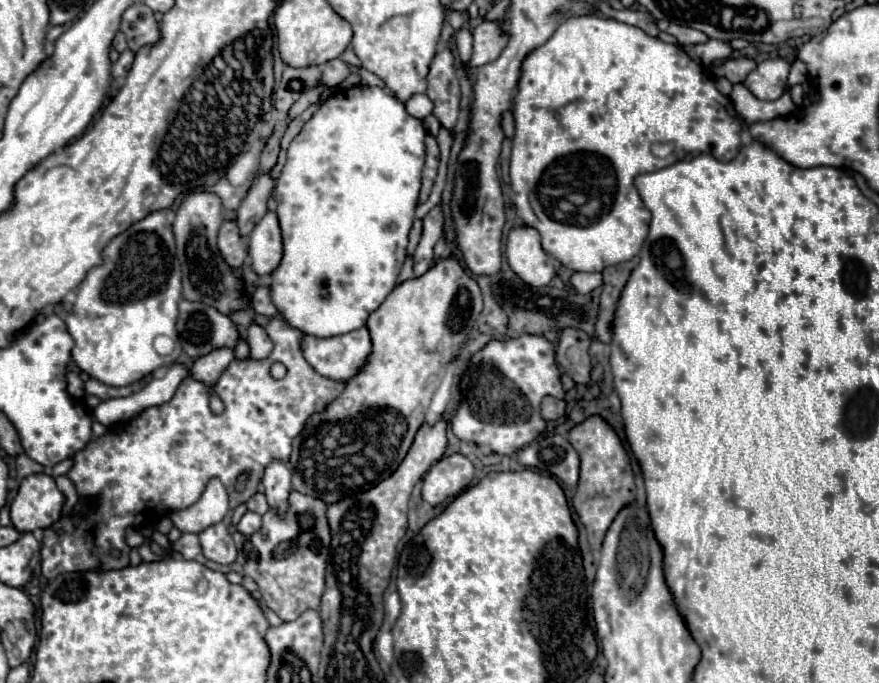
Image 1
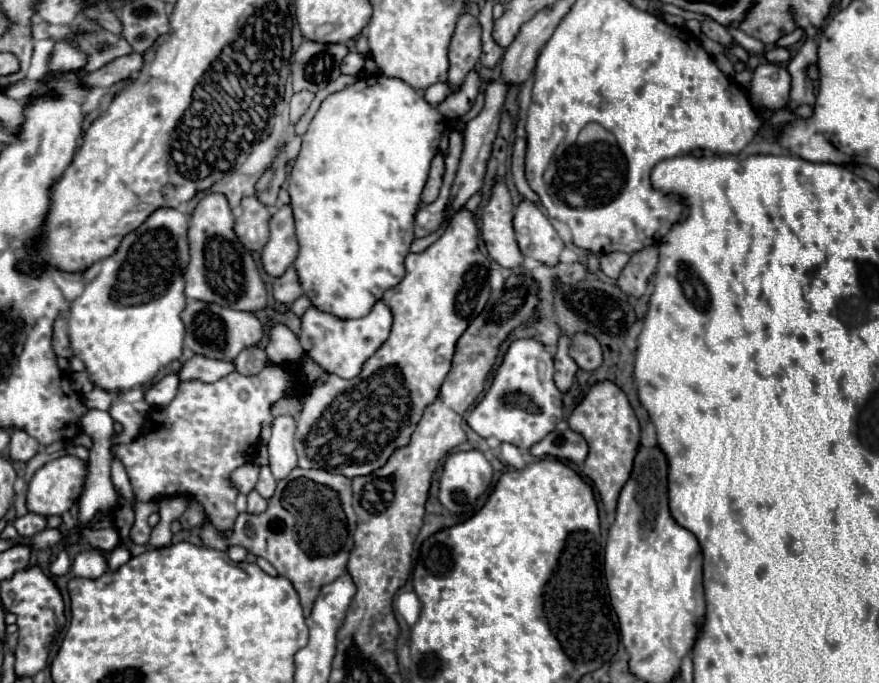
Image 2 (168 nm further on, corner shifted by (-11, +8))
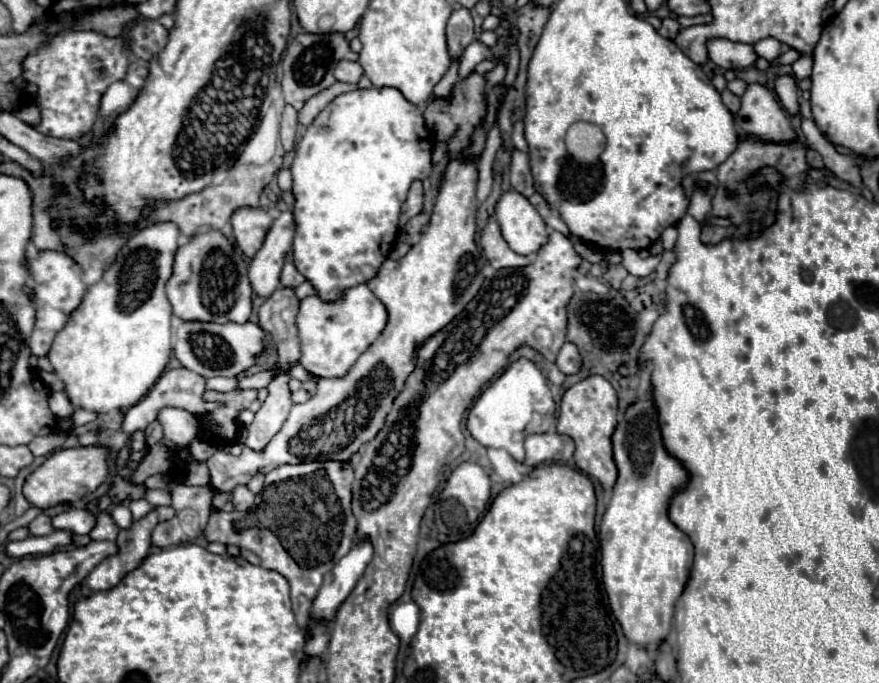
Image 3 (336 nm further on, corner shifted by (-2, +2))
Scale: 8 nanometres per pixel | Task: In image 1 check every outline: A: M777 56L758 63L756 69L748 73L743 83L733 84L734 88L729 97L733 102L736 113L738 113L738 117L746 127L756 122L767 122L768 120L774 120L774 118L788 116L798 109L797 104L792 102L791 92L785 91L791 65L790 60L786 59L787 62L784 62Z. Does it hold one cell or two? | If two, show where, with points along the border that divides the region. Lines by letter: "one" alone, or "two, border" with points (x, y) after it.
A: two, border (742, 83), (757, 97), (766, 101), (776, 99), (785, 91)

